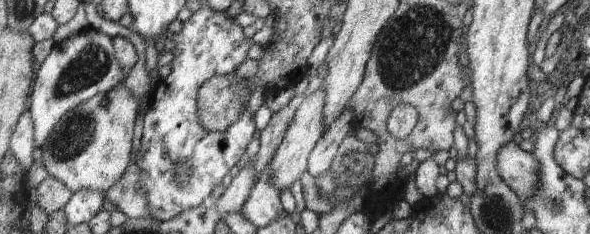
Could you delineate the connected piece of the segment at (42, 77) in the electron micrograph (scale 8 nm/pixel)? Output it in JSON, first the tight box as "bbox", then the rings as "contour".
{"bbox":[29,27,125,148],"contour":[[[88,27],[78,35],[55,43],[44,62],[36,66],[32,83],[29,111],[34,125],[36,148],[41,148],[69,110],[98,93],[112,90],[124,78],[125,74],[115,57],[113,39],[105,33]]]}

